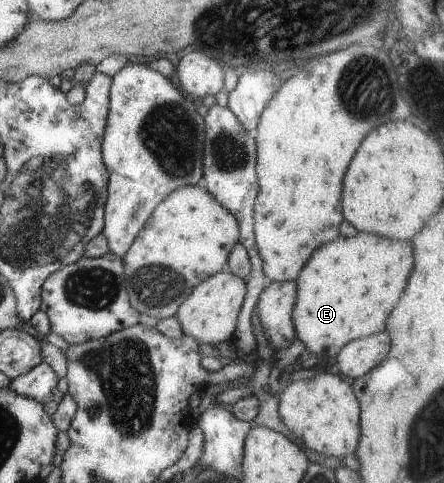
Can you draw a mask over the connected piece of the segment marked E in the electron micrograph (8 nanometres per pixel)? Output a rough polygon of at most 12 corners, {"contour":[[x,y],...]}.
{"contour":[[357,232],[296,279],[306,349],[385,329],[413,267],[409,241]]}

